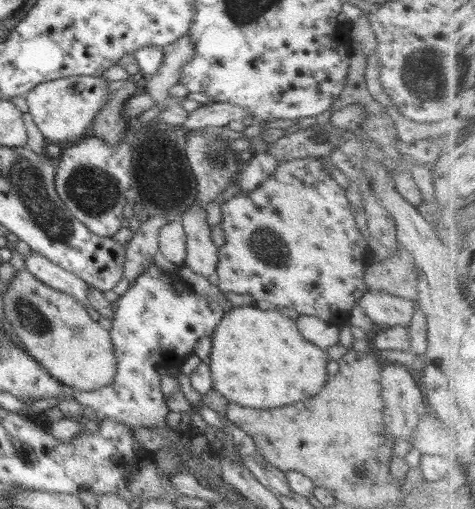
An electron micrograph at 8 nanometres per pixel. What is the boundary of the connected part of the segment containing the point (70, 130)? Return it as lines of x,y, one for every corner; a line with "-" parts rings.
76,75
46,81
26,93
34,124
50,144
74,144
90,134
92,121
111,96
103,76

